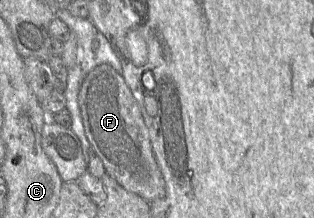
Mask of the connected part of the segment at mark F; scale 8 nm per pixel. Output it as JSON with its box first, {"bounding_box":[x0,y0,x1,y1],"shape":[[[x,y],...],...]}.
{"bounding_box":[78,64,165,202],"shape":[[[108,64],[97,65],[86,75],[80,86],[78,104],[86,138],[92,150],[101,159],[105,172],[125,190],[148,202],[165,197],[165,181],[152,151],[149,130],[123,76]]]}

